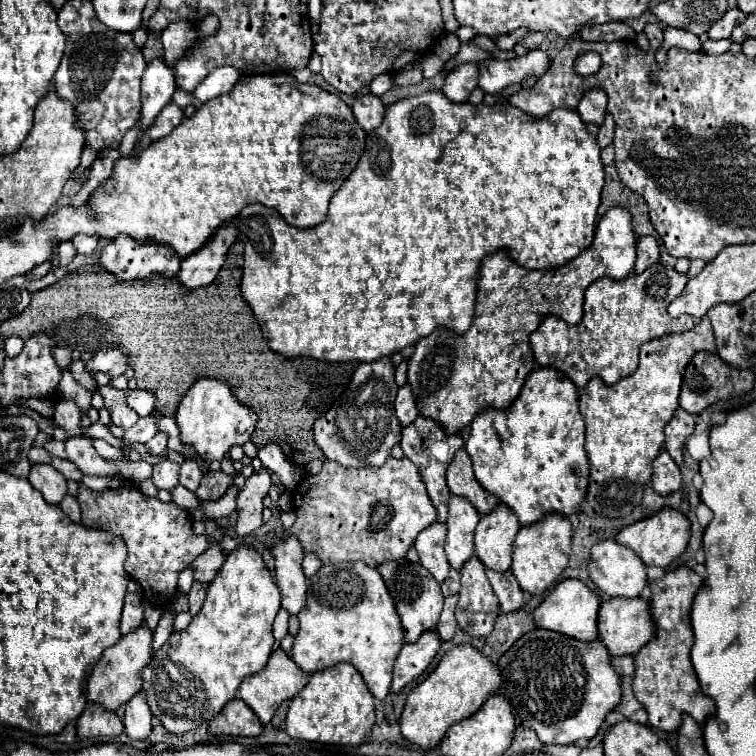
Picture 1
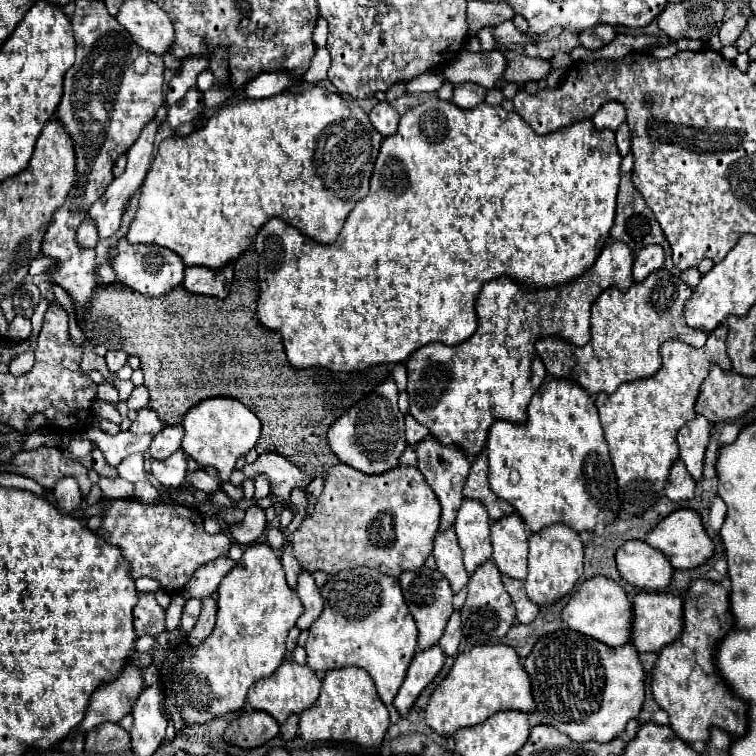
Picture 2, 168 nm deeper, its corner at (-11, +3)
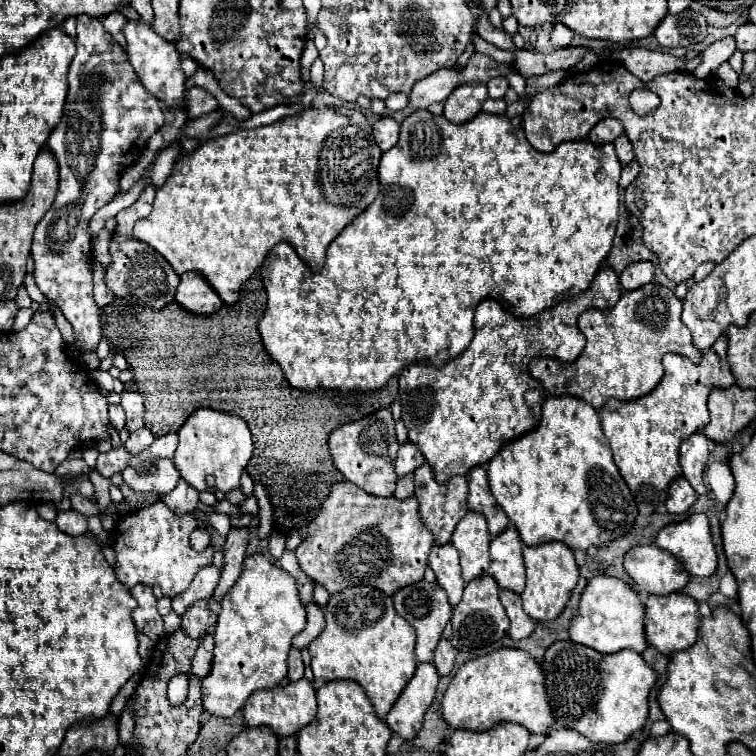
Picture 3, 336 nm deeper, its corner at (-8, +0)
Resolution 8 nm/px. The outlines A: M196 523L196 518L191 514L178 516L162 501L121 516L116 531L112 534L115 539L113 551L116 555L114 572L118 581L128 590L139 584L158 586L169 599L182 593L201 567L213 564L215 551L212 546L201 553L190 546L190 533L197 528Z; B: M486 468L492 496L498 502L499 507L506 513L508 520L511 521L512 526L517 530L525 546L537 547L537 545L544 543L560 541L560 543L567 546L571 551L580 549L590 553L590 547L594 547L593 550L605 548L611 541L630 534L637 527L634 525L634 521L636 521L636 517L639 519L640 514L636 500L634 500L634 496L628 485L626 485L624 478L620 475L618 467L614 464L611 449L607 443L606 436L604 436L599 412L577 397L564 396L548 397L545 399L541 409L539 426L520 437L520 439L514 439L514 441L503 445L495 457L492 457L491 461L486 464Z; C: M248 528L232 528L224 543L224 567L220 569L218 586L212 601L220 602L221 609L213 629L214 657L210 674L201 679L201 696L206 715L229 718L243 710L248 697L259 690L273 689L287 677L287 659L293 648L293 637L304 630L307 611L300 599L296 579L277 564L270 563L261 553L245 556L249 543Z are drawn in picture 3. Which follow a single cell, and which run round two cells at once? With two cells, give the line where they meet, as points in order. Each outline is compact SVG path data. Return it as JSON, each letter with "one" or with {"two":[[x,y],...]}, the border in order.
{"A":"one","B":"one","C":{"two":[[245,556],[237,578],[223,595],[220,602]]}}

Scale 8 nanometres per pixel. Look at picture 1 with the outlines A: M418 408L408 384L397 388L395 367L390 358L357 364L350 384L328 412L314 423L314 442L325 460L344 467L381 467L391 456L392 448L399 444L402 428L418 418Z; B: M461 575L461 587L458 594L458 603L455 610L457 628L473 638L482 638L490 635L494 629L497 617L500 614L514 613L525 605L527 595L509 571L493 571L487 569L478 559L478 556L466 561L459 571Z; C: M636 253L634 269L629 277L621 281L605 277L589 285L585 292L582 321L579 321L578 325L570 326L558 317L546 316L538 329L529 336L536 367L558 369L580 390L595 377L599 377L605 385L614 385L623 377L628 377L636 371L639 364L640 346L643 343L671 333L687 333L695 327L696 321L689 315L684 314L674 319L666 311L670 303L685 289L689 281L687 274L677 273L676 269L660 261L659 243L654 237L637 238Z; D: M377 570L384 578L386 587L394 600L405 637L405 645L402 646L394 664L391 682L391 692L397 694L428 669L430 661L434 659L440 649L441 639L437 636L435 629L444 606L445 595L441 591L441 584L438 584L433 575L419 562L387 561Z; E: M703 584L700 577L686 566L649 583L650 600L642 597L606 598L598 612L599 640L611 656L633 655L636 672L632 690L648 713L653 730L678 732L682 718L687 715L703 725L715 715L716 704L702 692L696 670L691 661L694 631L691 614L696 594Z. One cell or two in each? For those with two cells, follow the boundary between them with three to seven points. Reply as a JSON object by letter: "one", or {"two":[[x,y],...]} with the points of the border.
{"A":{"two":[[399,388],[395,394],[393,408],[401,428]]},"B":{"two":[[486,568],[485,574],[497,598],[498,608],[501,613]]},"C":{"two":[[659,261],[641,272],[632,273]]},"D":{"two":[[434,630],[426,631],[414,642],[405,643]]},"E":{"two":[[649,601],[649,609],[655,624],[655,635],[633,656]]}}

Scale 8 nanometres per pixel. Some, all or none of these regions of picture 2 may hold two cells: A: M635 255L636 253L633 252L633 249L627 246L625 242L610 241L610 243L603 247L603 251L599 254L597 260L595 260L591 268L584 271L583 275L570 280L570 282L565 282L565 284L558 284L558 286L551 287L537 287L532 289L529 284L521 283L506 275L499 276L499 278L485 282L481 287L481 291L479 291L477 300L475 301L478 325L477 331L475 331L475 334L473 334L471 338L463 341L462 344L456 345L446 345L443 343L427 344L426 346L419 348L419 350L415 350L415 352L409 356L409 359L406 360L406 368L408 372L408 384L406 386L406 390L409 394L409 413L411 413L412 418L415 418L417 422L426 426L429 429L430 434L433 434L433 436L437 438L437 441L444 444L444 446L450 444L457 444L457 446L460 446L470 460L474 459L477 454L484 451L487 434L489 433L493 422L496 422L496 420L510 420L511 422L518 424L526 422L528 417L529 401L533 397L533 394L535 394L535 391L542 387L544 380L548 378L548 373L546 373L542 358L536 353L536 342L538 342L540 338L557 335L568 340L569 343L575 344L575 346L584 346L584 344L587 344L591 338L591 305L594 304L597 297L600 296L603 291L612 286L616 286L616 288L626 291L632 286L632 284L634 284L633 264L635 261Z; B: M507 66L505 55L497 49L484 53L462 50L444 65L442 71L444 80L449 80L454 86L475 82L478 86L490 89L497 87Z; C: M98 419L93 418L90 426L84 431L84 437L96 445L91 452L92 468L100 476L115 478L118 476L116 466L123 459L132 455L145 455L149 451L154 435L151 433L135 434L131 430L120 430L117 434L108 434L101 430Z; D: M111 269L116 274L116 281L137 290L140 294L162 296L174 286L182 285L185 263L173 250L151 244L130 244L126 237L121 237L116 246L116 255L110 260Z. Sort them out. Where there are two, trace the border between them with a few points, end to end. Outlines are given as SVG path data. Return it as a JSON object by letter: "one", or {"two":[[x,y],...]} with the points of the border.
{"A":"one","B":"one","C":{"two":[[96,446],[104,458],[115,467]]},"D":"one"}

